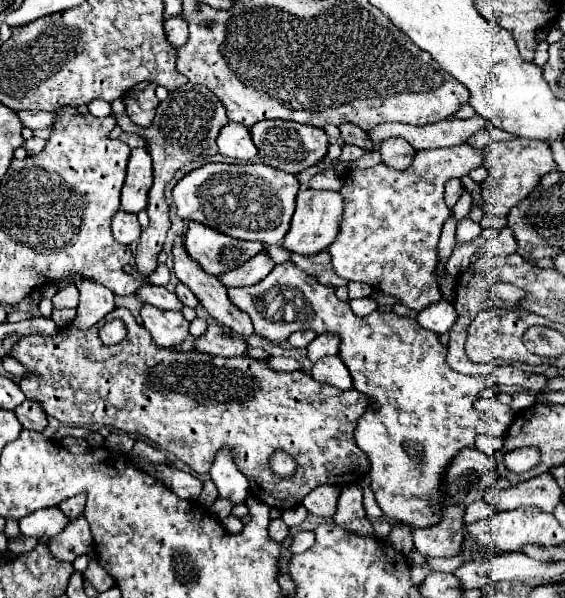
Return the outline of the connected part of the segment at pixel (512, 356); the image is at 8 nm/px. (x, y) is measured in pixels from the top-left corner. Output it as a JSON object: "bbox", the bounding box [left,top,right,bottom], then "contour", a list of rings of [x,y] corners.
{"bbox":[466,308,544,365],"contour":[[[492,308],[492,310],[484,310],[476,316],[476,320],[470,324],[468,330],[468,340],[466,340],[466,352],[468,356],[472,356],[472,360],[484,364],[484,362],[494,362],[494,360],[502,360],[502,362],[522,362],[522,364],[540,365],[544,360],[532,352],[526,350],[526,346],[522,344],[522,336],[524,332],[534,326],[538,322],[536,314],[530,314],[522,308],[514,308],[514,310],[506,310],[506,308]]]}

